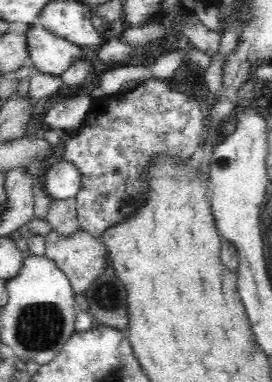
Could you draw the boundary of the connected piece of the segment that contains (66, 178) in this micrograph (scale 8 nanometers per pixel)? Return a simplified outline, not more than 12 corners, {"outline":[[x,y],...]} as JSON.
{"outline":[[54,163],[43,177],[53,200],[76,198],[82,175],[76,164]]}

